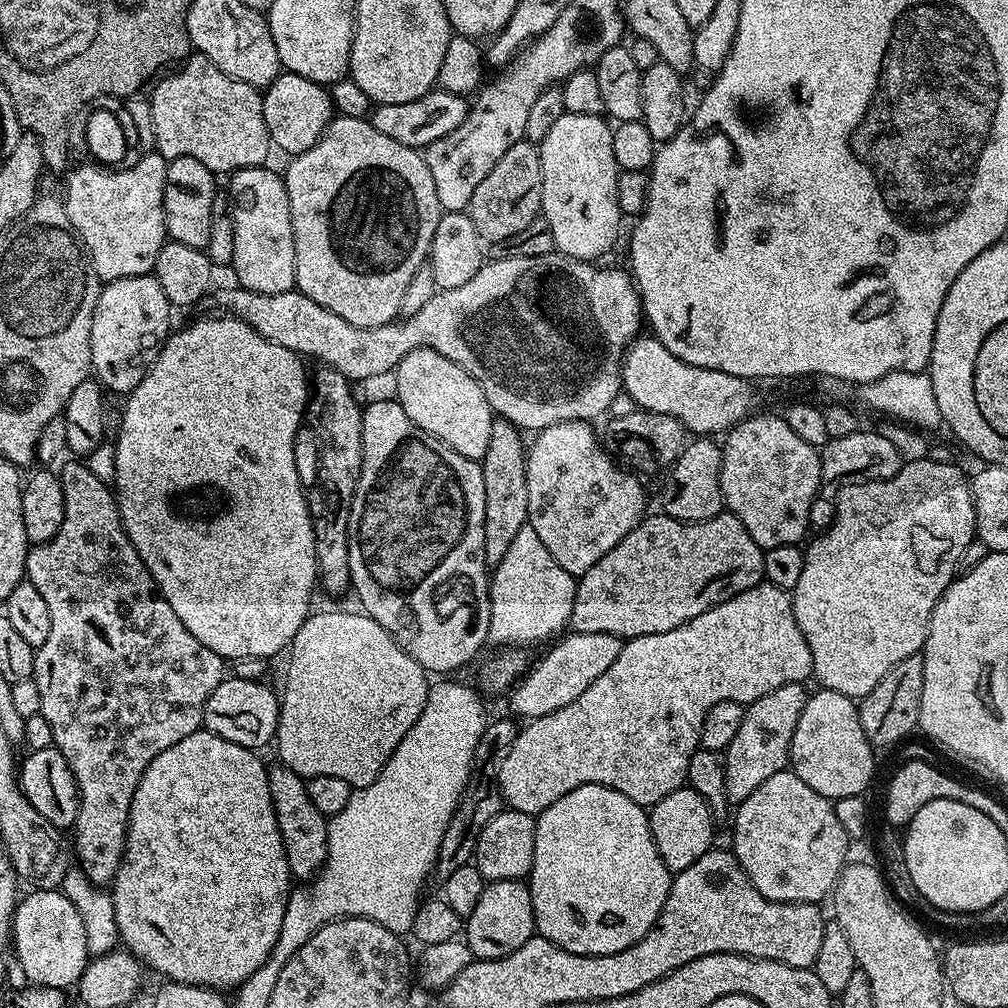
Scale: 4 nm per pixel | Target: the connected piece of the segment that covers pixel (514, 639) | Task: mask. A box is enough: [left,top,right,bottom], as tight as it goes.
[489,524,577,646]

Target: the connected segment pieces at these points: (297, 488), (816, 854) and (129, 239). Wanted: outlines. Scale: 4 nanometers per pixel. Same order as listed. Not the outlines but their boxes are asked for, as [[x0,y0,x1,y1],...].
[[114,314,318,662],[732,770,850,904],[62,150,168,282]]

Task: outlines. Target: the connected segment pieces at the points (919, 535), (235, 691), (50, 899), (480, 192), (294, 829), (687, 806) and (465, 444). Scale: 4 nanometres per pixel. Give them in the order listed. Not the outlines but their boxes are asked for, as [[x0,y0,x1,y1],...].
[[790,458,976,698],[203,678,280,750],[10,890,90,990],[466,139,542,242],[268,762,329,882],[648,787,714,874],[394,348,494,462]]

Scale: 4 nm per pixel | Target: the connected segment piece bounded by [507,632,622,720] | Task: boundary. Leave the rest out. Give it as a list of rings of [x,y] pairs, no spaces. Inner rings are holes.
[[[572,632],[561,635],[556,642],[537,664],[535,661],[529,667],[520,683],[511,689],[507,699],[513,717],[524,716],[528,720],[537,720],[540,716],[554,714],[554,710],[562,710],[566,702],[574,702],[574,698],[578,698],[578,694],[582,694],[582,690],[586,690],[594,678],[600,677],[609,668],[610,662],[614,662],[614,658],[618,658],[622,640],[614,634]]]

